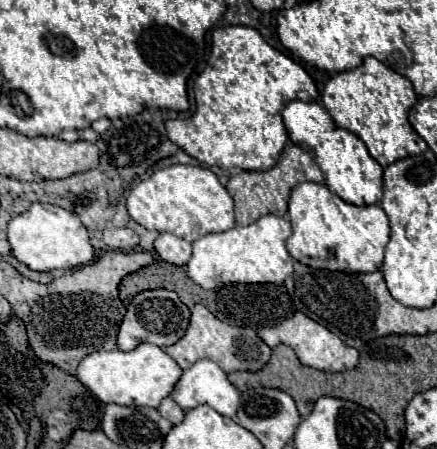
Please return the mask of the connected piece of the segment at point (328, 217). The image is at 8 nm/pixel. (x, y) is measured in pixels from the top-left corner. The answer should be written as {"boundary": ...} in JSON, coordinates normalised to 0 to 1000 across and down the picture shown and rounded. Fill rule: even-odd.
{"boundary":[[[689,405],[670,419],[661,441],[661,490],[670,503],[670,521],[657,530],[657,557],[689,588],[780,606],[858,606],[876,588],[876,552],[890,535],[890,490],[886,477],[858,454],[812,459],[762,432],[748,410]]]}

